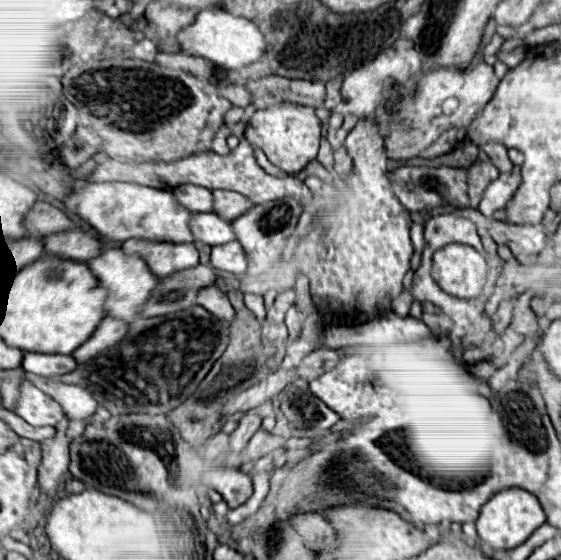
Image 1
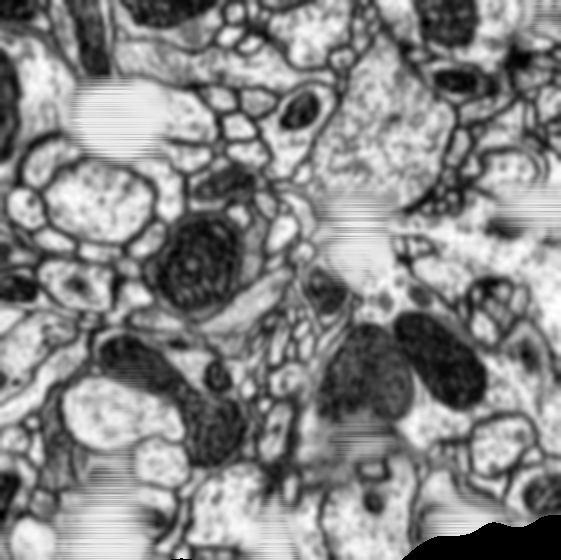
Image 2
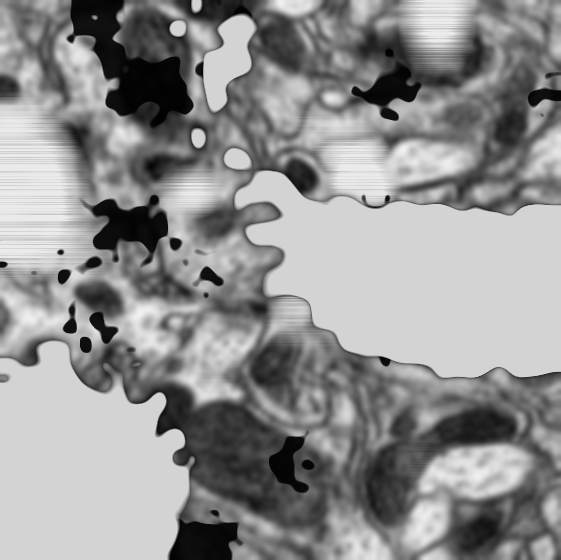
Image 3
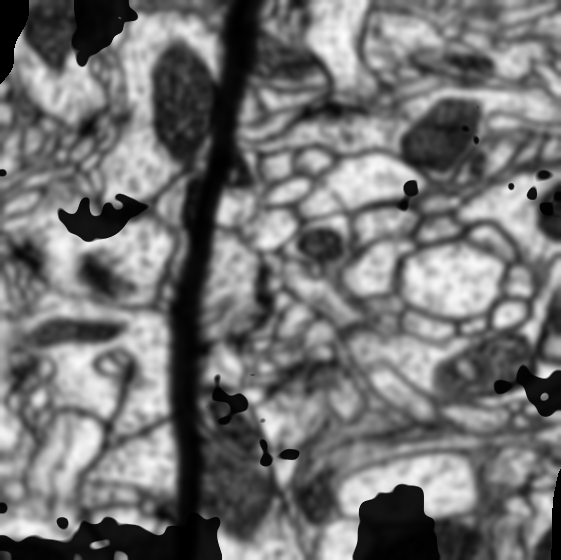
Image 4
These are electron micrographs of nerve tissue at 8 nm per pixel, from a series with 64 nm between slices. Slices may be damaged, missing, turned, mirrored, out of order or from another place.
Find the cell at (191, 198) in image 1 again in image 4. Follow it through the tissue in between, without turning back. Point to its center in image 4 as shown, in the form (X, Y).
(310, 163)

